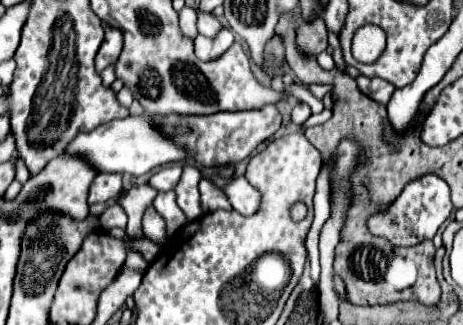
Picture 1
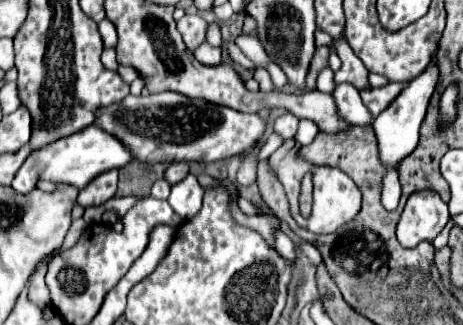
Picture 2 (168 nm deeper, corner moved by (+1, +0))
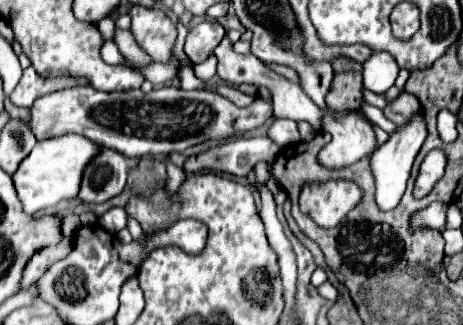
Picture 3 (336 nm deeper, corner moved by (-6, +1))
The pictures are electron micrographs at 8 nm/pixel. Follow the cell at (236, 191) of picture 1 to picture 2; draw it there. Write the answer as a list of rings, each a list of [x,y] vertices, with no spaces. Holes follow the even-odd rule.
[[[280,229],[276,231],[275,249],[286,259],[296,263],[295,246],[291,239],[282,233]]]

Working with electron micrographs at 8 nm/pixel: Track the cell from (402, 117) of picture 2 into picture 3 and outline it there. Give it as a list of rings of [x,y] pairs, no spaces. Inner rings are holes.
[[[419,108],[407,124],[397,126],[397,130],[389,136],[389,140],[385,144],[377,146],[377,150],[373,152],[371,170],[373,170],[373,176],[375,176],[375,184],[377,184],[375,200],[377,200],[381,210],[393,210],[401,202],[407,180],[411,176],[413,160],[419,154],[425,138],[427,138],[427,124],[425,124],[425,118],[423,118],[423,108]]]

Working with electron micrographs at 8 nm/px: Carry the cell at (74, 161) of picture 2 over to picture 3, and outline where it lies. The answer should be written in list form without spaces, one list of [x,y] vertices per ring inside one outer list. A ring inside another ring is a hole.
[[[63,134],[53,140],[41,140],[35,144],[31,154],[19,164],[17,172],[13,174],[15,188],[19,192],[19,200],[23,202],[23,208],[27,214],[35,214],[39,210],[51,208],[61,200],[75,198],[81,188],[81,176],[91,164],[95,156],[99,156],[103,148],[95,144],[93,140],[87,140],[79,134]]]

